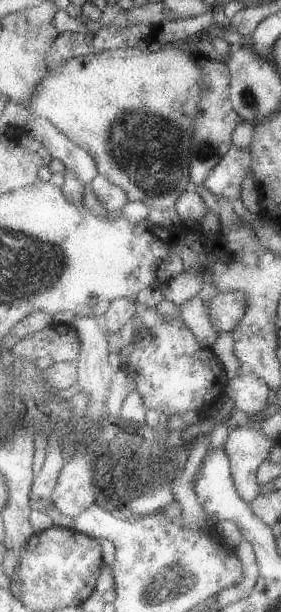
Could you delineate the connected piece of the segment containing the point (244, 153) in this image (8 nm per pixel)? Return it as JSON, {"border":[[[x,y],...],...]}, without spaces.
{"border":[[[237,148],[229,152],[221,164],[211,172],[205,187],[215,197],[234,204],[242,198],[242,183],[253,172],[253,148]]]}

